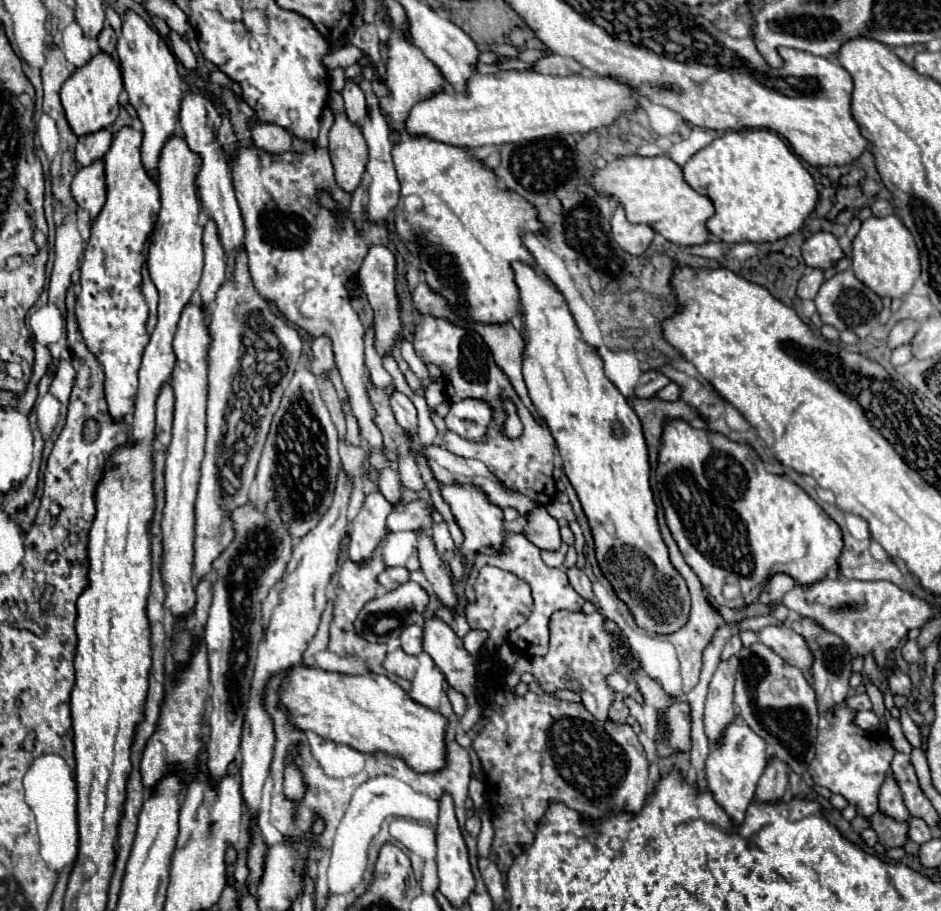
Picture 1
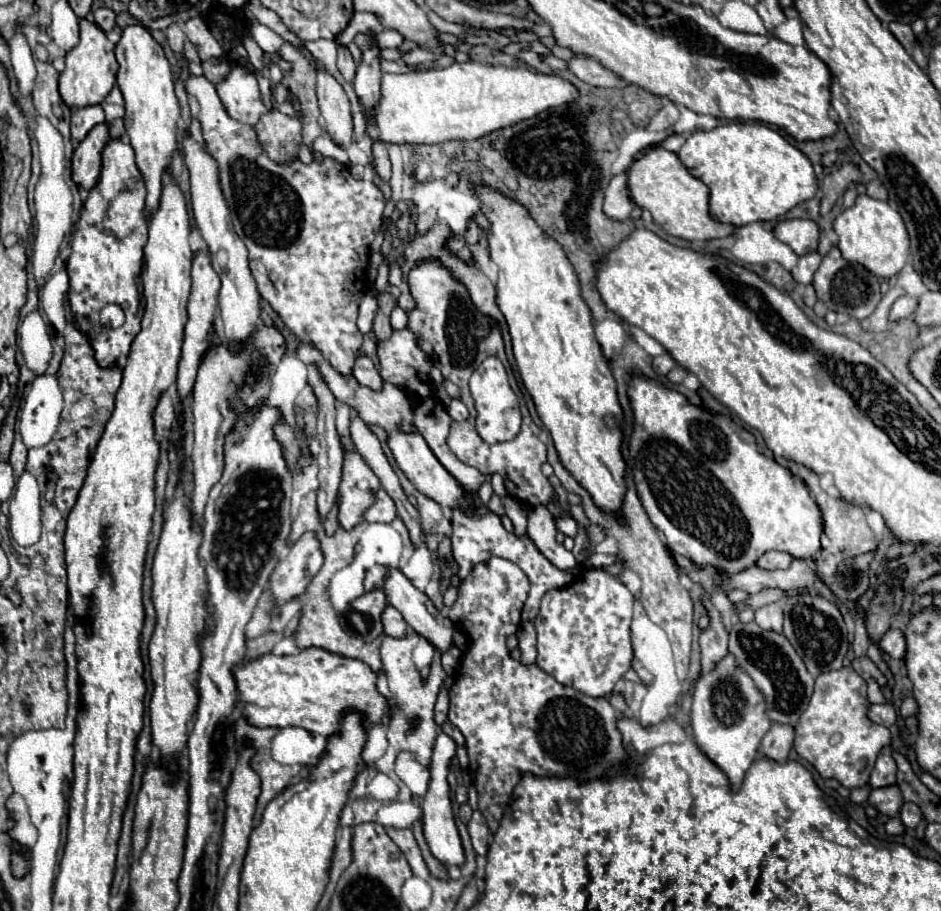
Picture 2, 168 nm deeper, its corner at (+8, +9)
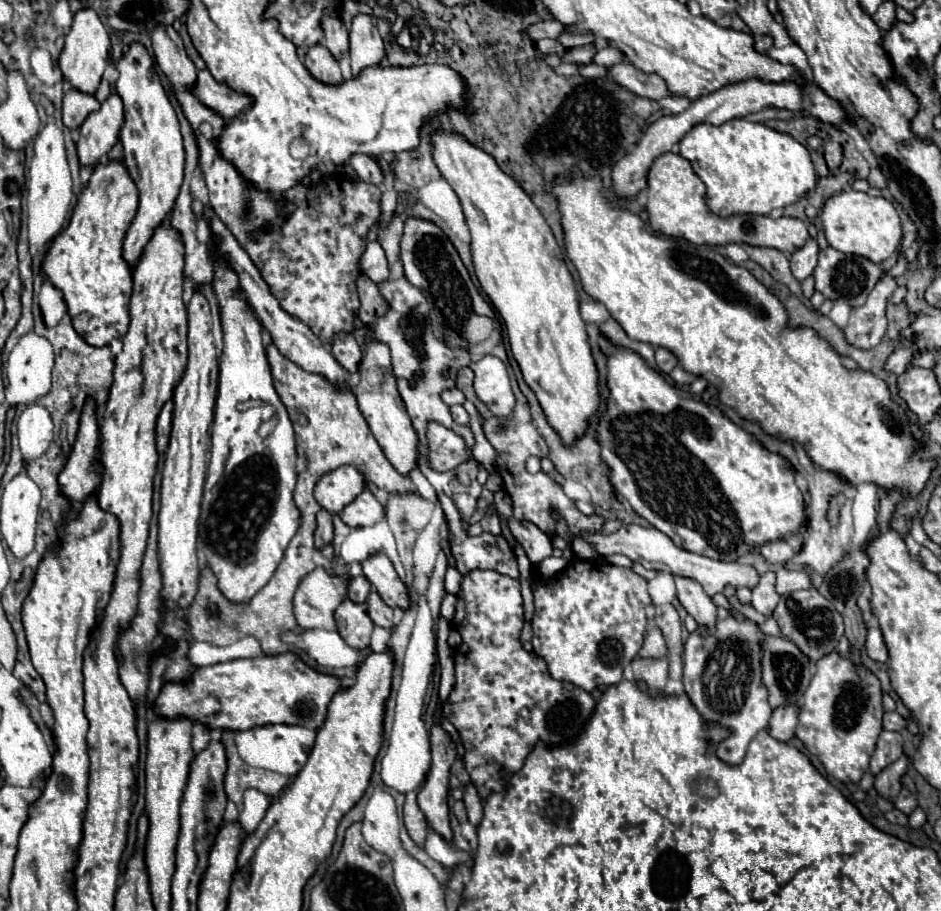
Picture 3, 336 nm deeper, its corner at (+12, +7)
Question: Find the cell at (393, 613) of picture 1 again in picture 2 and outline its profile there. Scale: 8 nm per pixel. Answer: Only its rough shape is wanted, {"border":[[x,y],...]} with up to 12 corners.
{"border":[[384,589],[350,601],[344,631],[360,641],[382,635]]}

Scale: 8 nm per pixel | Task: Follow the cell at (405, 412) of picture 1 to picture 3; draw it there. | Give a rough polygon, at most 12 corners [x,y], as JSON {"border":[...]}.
{"border":[[336,333],[330,353],[350,373],[362,351],[352,333]]}

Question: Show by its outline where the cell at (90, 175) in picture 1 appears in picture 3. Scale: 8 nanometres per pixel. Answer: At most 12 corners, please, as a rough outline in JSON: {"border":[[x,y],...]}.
{"border":[[112,91],[80,127],[80,163],[98,159],[116,145],[122,99]]}

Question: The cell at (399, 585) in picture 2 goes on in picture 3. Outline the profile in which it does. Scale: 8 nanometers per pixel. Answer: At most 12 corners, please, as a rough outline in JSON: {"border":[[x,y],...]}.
{"border":[[382,551],[362,563],[362,573],[386,605],[410,605],[406,585]]}

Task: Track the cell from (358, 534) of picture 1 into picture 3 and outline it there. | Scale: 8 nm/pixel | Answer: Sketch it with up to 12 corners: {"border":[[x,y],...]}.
{"border":[[342,465],[324,473],[316,501],[330,513],[342,511],[366,479]]}

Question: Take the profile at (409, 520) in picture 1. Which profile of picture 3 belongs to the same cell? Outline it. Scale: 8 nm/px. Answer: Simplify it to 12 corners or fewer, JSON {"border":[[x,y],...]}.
{"border":[[364,489],[340,511],[348,527],[380,523],[384,507]]}

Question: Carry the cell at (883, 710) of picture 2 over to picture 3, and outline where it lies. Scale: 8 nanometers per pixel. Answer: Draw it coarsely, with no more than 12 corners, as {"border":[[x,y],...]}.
{"border":[[896,711],[884,713],[888,731],[906,729],[906,719]]}

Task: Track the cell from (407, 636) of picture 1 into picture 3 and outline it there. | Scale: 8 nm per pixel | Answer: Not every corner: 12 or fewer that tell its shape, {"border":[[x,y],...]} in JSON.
{"border":[[376,591],[368,595],[370,619],[392,629],[392,607]]}

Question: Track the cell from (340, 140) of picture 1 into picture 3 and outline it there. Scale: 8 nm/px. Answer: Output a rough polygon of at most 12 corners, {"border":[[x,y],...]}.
{"border":[[320,43],[304,57],[306,69],[324,83],[342,83],[334,55]]}

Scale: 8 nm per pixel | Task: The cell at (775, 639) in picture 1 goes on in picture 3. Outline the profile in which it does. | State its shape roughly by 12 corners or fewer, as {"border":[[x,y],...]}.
{"border":[[762,573],[752,589],[752,607],[772,615],[780,595],[776,573]]}

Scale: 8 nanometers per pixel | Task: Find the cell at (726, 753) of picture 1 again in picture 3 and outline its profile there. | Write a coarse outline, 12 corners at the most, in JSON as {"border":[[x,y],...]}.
{"border":[[728,613],[684,643],[684,691],[730,765],[772,715],[766,633]]}

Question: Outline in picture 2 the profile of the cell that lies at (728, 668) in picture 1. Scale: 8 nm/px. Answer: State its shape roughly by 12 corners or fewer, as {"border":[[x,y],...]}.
{"border":[[704,599],[710,627],[700,635],[702,675],[728,655],[720,613]]}

